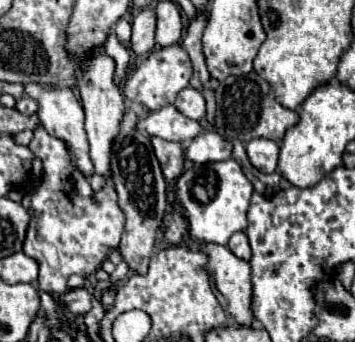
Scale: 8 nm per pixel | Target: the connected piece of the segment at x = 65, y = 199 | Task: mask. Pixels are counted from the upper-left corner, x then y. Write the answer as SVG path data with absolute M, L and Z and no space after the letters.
M36 126L30 150L42 160L42 182L34 192L24 194L20 202L30 212L24 254L34 258L40 266L38 286L46 292L62 296L72 274L88 276L96 272L108 252L118 248L124 230L124 214L116 202L118 196L110 182L106 182L90 198L76 192L70 180L76 166L72 164L70 150L66 150L66 142L50 136L42 126Z

